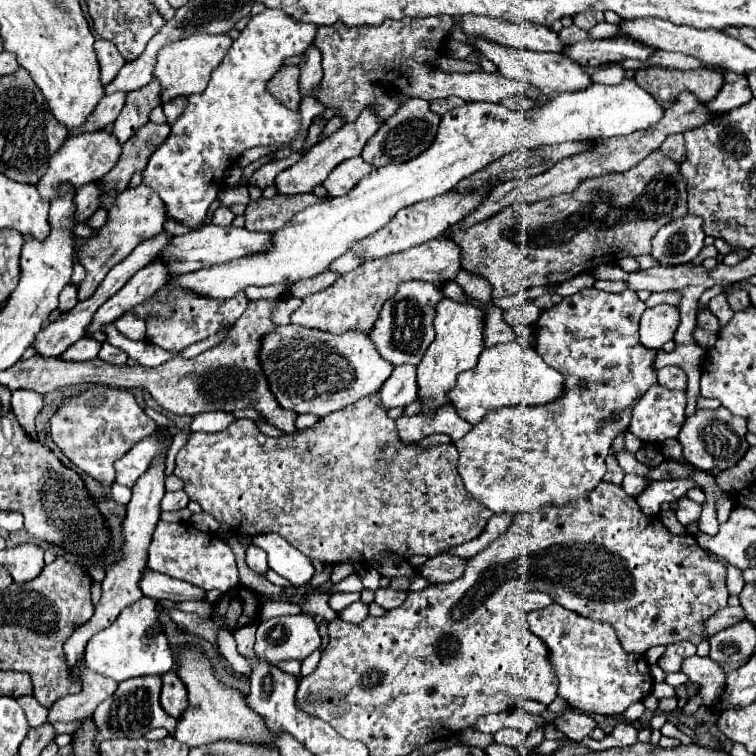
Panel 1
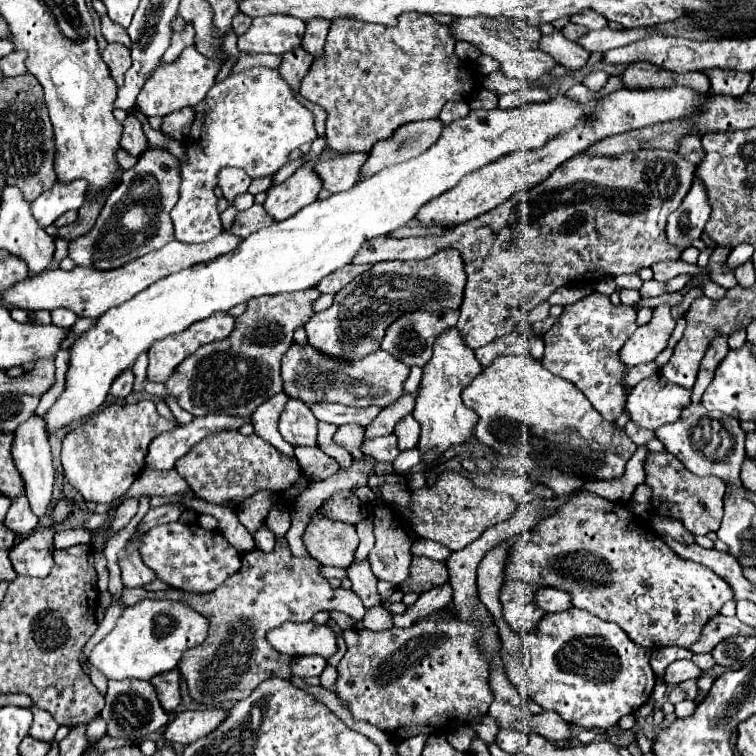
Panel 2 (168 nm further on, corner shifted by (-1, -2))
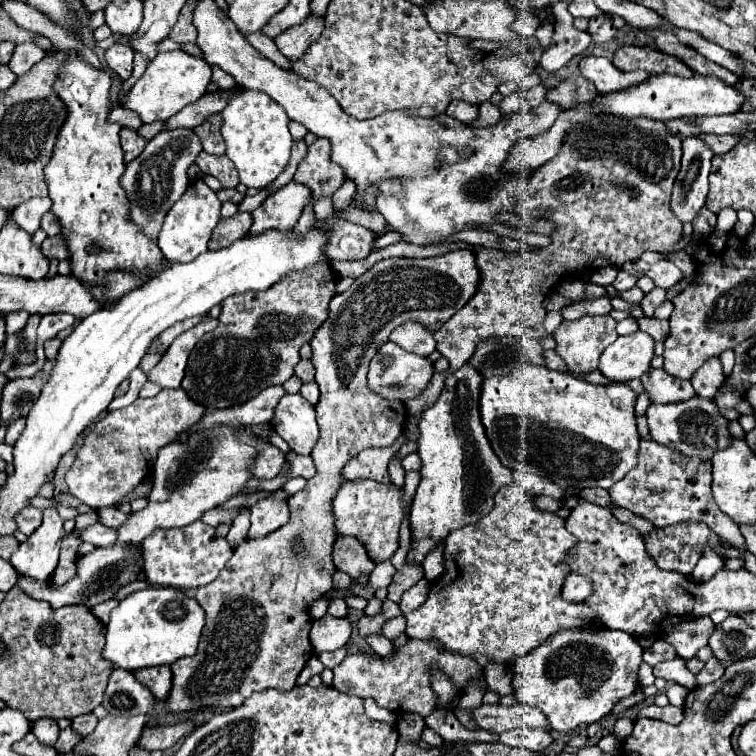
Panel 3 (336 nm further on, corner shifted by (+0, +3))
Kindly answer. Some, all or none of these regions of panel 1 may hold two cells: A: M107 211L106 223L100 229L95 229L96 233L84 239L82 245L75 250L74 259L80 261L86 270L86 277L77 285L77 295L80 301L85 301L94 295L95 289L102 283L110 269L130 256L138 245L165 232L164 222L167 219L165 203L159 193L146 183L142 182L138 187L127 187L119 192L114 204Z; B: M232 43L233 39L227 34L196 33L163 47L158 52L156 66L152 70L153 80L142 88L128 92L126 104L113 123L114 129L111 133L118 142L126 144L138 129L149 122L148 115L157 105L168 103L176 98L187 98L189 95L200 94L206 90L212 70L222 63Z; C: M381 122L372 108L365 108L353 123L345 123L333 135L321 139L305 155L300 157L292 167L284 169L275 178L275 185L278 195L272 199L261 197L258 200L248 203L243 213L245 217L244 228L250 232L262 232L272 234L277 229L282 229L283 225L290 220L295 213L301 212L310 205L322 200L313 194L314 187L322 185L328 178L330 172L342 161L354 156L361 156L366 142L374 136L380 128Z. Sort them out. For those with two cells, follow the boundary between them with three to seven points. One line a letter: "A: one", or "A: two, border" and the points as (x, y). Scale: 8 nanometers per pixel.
A: one
B: two, border (153, 79), (160, 86), (158, 99), (161, 103)
C: two, border (312, 193), (295, 194), (278, 194)

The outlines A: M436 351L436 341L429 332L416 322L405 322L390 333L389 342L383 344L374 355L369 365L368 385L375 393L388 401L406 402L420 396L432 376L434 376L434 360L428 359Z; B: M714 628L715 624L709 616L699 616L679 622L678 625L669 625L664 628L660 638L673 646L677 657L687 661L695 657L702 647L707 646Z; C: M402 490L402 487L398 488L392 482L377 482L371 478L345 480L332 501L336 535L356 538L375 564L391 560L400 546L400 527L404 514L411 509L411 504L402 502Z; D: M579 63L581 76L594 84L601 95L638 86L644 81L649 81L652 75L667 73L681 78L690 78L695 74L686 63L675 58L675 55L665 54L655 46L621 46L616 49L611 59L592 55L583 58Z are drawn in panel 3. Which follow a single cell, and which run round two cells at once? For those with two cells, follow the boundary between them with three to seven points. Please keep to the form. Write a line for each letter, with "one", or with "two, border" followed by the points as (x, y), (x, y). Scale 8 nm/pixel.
A: two, border (389, 341), (391, 340), (408, 351), (426, 357)
B: one
C: one
D: two, border (611, 59), (611, 63), (615, 67), (624, 71), (641, 68), (652, 74)

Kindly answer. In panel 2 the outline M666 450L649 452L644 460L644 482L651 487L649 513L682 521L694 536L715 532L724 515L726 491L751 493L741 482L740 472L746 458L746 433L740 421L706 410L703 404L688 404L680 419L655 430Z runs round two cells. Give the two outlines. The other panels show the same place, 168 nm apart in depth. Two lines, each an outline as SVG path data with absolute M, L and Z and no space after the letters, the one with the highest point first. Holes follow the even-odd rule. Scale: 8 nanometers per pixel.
M688 404L680 419L655 430L656 438L663 442L666 451L675 455L688 471L699 477L716 477L725 483L728 492L751 493L741 482L740 472L746 458L746 433L740 421L720 413L706 410L703 404Z
M649 452L647 460L644 460L644 482L651 487L652 501L649 513L666 518L676 518L682 521L684 527L693 533L694 536L706 536L710 531L715 532L724 515L724 495L726 493L725 483L716 477L699 477L672 453Z

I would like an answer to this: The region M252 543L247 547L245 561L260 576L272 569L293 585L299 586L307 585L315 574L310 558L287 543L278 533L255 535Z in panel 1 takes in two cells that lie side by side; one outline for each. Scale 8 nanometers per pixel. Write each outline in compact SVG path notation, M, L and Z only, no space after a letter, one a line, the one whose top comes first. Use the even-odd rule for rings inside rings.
M278 533L255 535L252 543L266 551L269 569L276 571L293 585L307 585L315 574L310 558L287 543Z
M254 544L247 547L245 558L247 566L260 576L264 576L269 570L267 553L261 547Z

